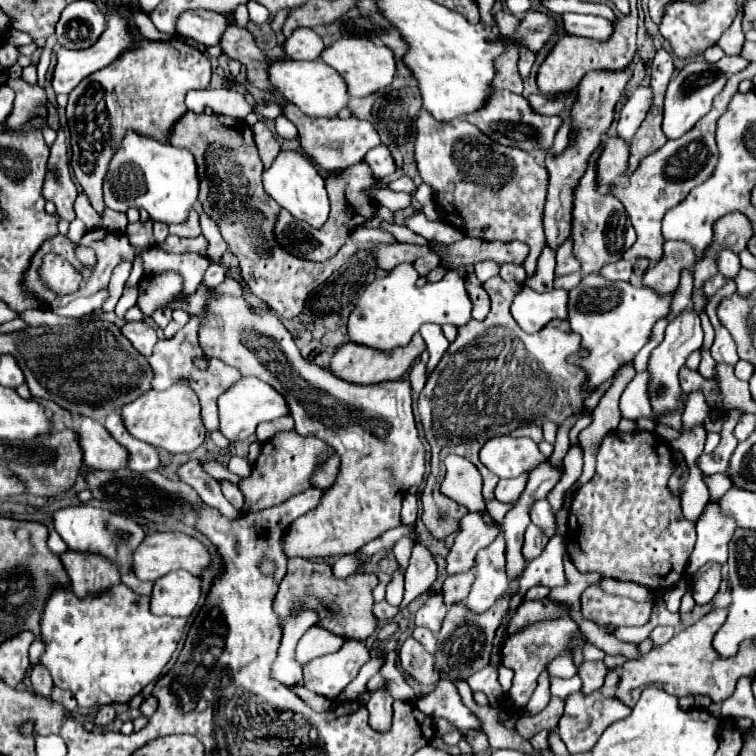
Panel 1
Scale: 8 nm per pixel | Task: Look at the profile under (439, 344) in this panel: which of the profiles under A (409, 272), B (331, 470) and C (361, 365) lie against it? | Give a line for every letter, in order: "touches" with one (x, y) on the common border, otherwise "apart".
A: touches (428, 322)
B: apart
C: touches (423, 339)

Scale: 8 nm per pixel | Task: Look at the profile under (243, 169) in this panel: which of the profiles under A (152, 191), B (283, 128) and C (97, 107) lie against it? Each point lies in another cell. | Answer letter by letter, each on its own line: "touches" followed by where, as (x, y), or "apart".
A: touches (198, 178)
B: apart
C: touches (173, 124)

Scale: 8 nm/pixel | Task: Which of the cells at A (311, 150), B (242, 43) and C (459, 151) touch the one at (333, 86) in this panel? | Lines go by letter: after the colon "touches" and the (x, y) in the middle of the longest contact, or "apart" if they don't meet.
A: touches (308, 114)
B: touches (266, 75)
C: apart

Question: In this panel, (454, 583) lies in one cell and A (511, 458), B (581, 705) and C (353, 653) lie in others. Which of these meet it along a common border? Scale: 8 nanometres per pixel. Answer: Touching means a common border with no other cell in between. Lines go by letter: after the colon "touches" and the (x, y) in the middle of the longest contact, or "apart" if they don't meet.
A: apart
B: apart
C: apart

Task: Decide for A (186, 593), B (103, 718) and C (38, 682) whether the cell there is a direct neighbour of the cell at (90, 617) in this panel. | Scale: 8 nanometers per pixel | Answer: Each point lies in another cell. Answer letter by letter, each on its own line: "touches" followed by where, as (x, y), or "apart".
A: touches (163, 615)
B: touches (103, 705)
C: touches (49, 673)

